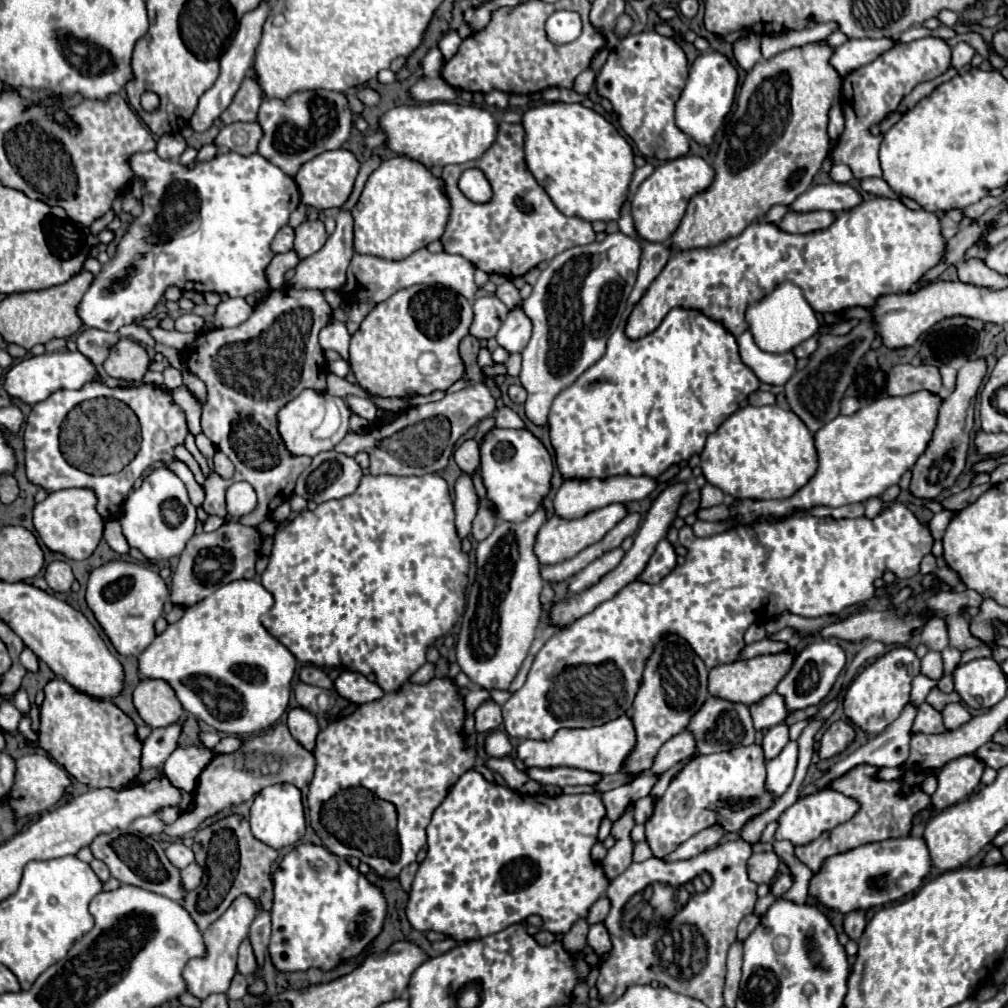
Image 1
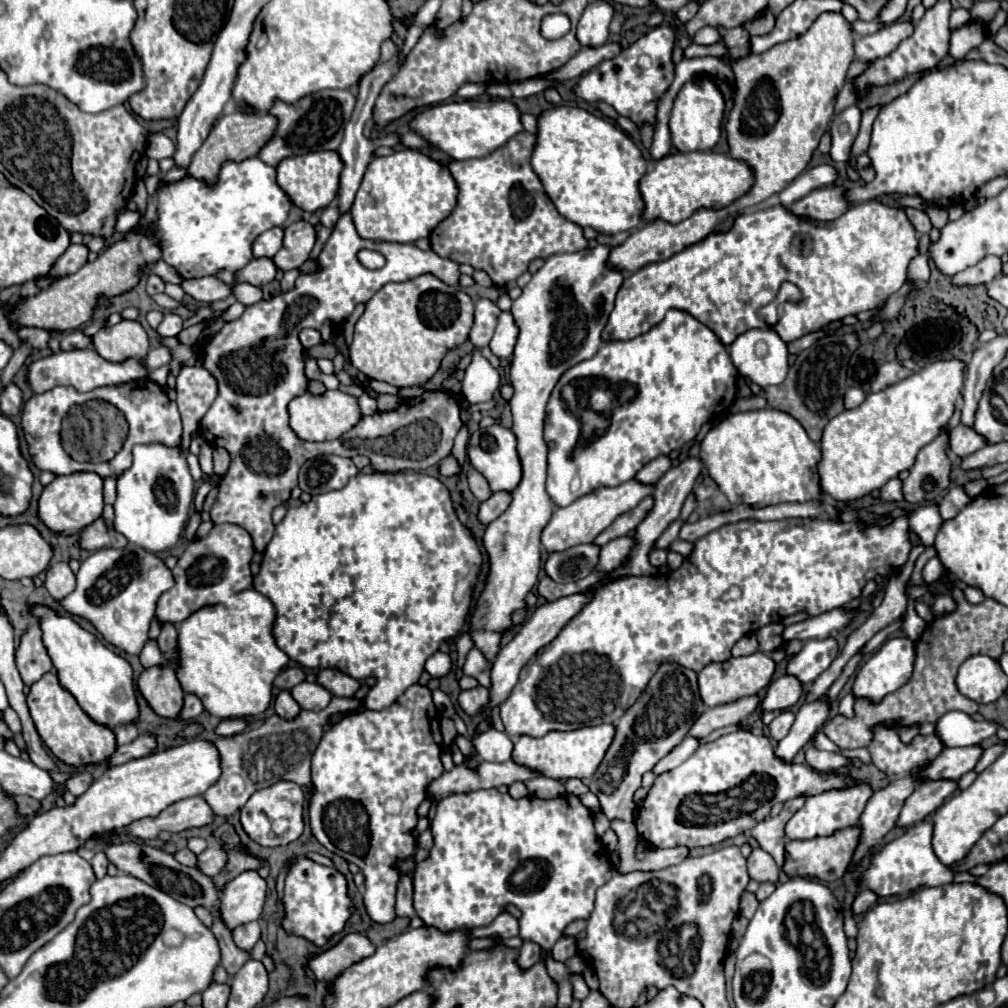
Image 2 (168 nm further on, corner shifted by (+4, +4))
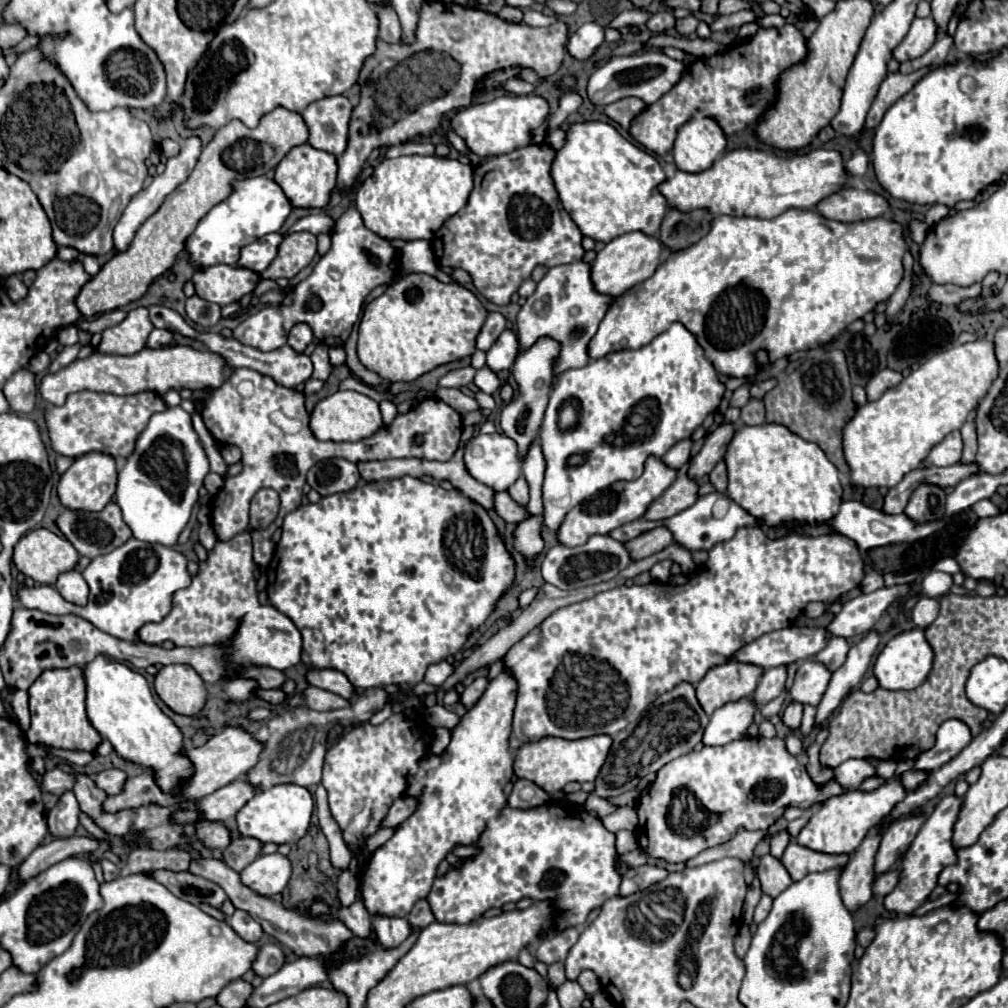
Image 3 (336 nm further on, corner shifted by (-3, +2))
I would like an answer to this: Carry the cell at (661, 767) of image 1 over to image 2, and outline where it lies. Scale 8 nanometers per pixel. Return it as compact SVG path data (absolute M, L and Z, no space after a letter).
M748 695L742 697L734 703L726 703L726 705L718 705L712 709L706 709L698 721L692 725L690 735L692 737L706 737L710 735L714 729L726 727L726 725L734 725L740 721L746 721L750 713L754 713L760 707L760 695Z

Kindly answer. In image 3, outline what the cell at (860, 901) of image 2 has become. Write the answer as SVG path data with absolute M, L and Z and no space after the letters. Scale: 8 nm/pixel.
M889 871L889 873L879 875L879 877L875 879L875 883L873 883L873 895L875 895L875 897L885 897L885 895L889 895L889 893L895 889L897 879L899 879L899 871Z

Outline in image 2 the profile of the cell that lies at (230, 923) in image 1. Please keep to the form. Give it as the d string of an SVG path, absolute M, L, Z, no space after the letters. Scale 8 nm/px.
M242 871L236 875L222 893L222 919L228 929L258 919L266 899L266 879L258 871Z

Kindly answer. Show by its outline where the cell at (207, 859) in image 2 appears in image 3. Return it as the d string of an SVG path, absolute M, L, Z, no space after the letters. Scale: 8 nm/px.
M241 837L241 839L233 839L229 843L227 849L223 849L223 863L227 867L231 867L233 871L241 871L245 869L251 861L257 859L261 849L261 843L251 839L251 837Z

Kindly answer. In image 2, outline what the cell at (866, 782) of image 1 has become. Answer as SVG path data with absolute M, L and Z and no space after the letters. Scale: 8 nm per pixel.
M848 827L842 831L836 831L830 837L816 837L810 841L788 841L786 843L786 861L784 861L784 873L788 877L816 877L824 883L836 881L846 873L846 867L852 859L852 851L858 845L860 827Z

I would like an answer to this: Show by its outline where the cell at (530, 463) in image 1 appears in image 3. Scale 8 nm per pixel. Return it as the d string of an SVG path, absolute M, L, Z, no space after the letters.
M505 433L477 435L465 447L467 471L495 491L507 491L521 475L517 443Z

